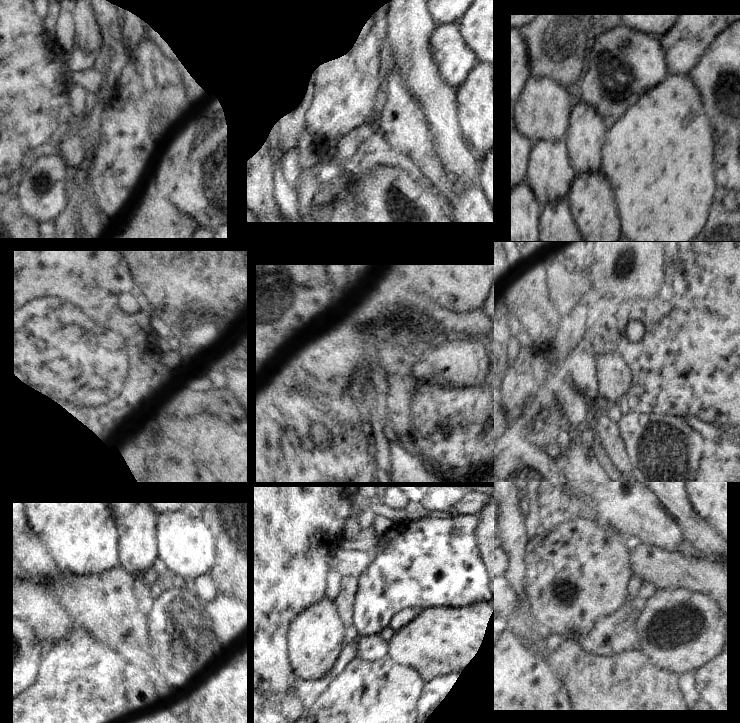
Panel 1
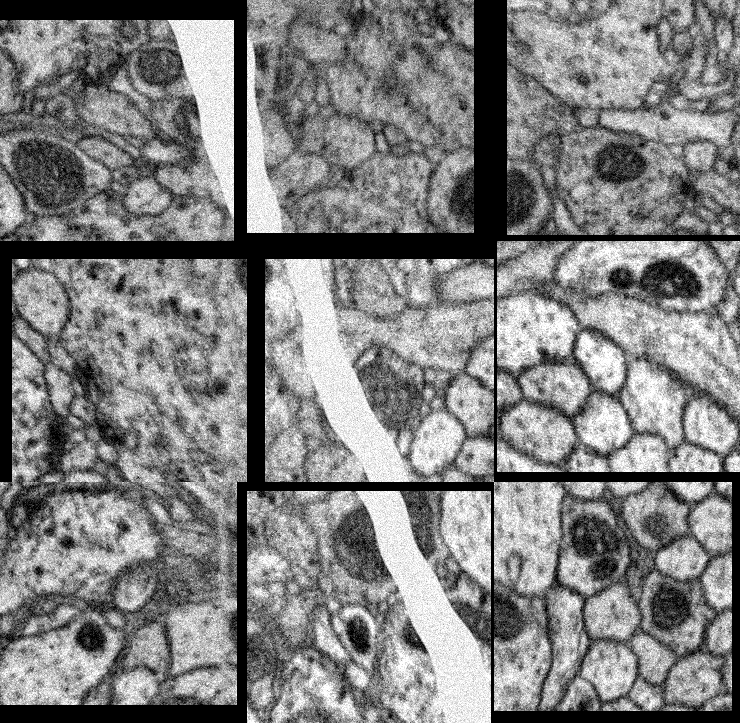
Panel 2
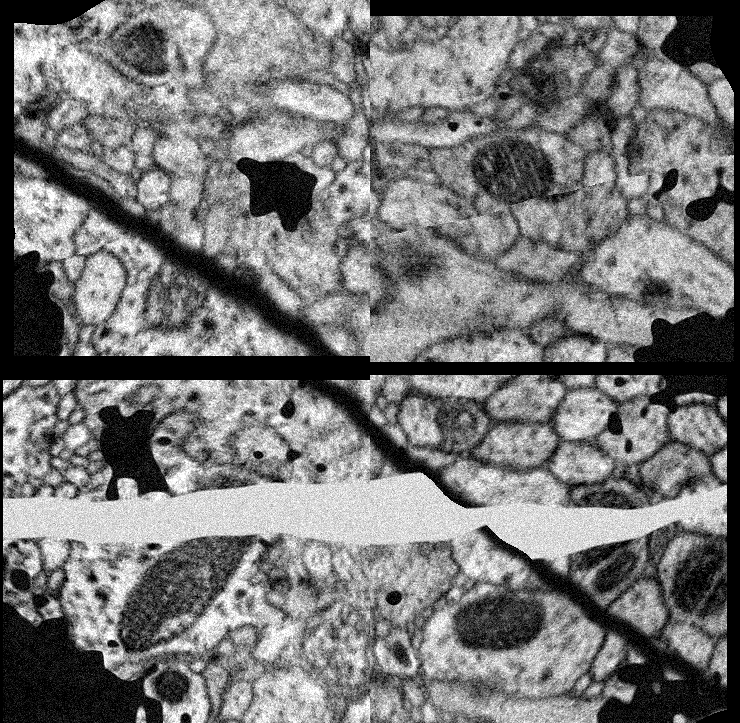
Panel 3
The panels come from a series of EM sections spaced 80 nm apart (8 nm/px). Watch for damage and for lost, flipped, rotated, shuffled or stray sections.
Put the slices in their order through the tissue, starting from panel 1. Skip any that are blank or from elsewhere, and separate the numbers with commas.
1, 2, 3

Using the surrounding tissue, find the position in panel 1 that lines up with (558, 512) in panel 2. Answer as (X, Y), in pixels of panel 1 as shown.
(621, 124)

